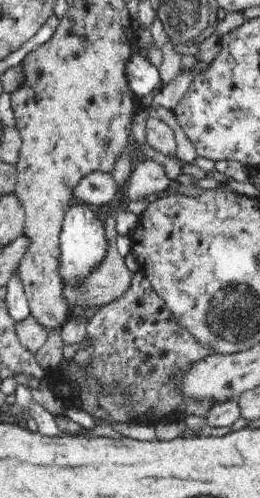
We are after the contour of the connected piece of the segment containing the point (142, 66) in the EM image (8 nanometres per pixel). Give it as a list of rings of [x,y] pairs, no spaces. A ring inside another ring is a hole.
[[[135,51],[127,63],[126,77],[128,87],[133,91],[134,96],[143,100],[159,88],[160,76],[158,69],[137,53]]]

